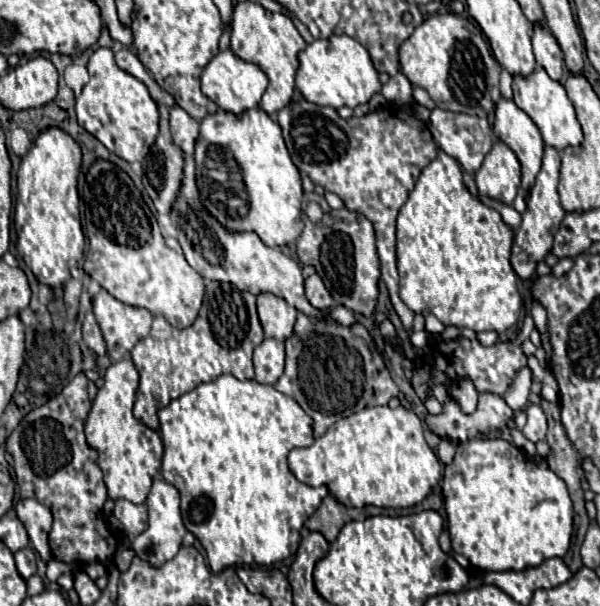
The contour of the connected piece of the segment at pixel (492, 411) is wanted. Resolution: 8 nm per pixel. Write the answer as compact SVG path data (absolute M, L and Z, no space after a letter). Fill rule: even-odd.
M478 392L478 408L472 414L462 412L458 402L442 406L440 414L428 413L424 418L428 427L440 438L450 438L458 442L478 440L490 432L508 428L510 420L514 418L514 410L504 402L502 396L494 396L490 392ZM448 412L452 416L450 428L440 428L442 420L448 420Z

